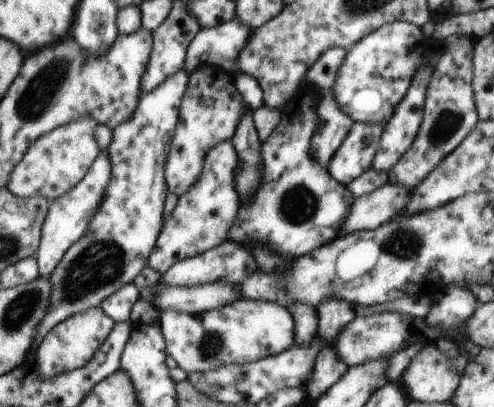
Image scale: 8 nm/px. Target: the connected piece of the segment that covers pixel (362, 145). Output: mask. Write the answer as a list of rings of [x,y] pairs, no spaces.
[[[355,122],[327,164],[328,173],[346,186],[353,179],[360,177],[378,153],[383,131],[383,125]]]

